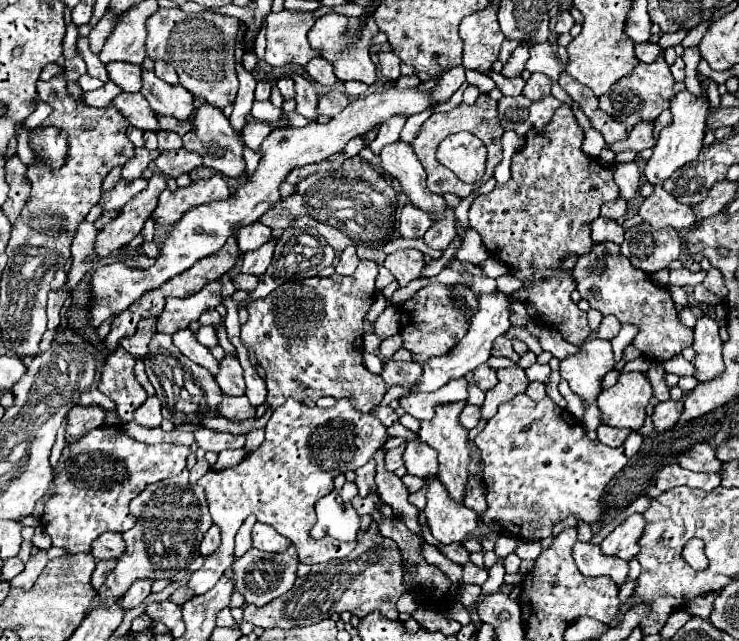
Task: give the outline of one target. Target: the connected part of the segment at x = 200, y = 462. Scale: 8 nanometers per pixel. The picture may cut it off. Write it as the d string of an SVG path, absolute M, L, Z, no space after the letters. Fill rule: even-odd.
M197 450L197 464L189 470L189 482L191 484L197 484L197 480L203 476L203 474L207 474L209 472L209 464L205 462L205 450Z

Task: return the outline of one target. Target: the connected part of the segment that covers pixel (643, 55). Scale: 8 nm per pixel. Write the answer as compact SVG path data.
M647 42L647 44L635 44L635 50L637 50L641 62L655 62L655 60L657 60L657 54L663 52L661 46L659 46L659 44L653 44L653 42Z

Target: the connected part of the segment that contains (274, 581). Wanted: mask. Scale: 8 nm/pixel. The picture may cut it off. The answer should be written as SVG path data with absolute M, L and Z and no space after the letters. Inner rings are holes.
M291 546L285 552L273 554L273 552L261 552L257 548L247 550L241 558L237 558L233 562L233 580L235 580L235 590L241 592L245 596L247 604L255 604L255 606L263 606L269 604L271 600L279 598L281 594L289 592L289 588L293 588L295 578L297 578L297 550Z

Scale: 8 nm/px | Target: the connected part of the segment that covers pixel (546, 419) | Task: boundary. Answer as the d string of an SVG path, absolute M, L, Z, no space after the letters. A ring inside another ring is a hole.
M517 394L513 400L501 404L497 414L489 418L485 428L477 434L475 444L479 446L485 462L483 478L489 488L489 508L483 522L487 526L497 522L501 526L499 532L513 534L521 540L541 540L551 536L553 526L565 520L569 514L577 514L587 524L599 522L605 512L601 496L611 478L629 462L623 448L609 448L599 440L589 440L585 426L573 414L559 408L549 396L535 402L527 394Z

